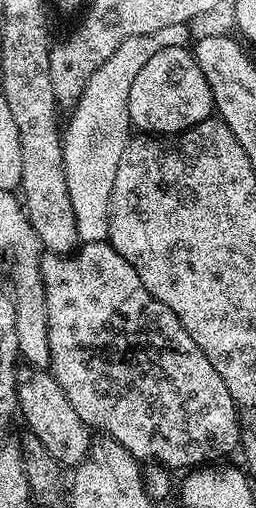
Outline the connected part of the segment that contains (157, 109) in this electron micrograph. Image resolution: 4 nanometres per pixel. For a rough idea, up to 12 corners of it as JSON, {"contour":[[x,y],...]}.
{"contour":[[180,43],[149,52],[128,94],[144,135],[213,116],[210,83]]}

